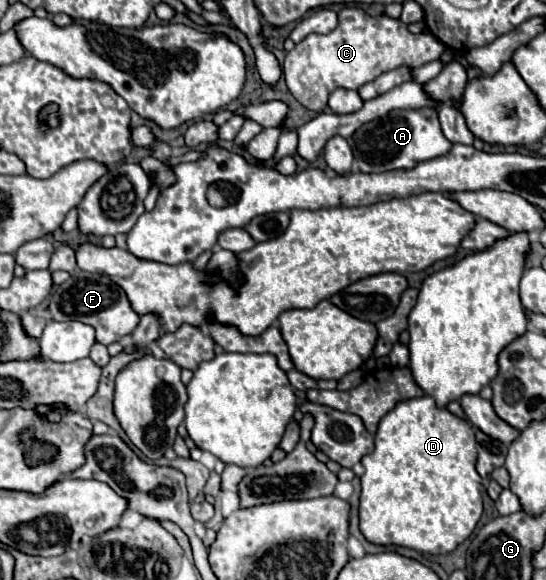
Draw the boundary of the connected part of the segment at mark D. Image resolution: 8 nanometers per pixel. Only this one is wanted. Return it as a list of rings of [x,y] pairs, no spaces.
[[[431,396],[397,402],[379,422],[375,450],[363,456],[365,474],[360,477],[363,492],[359,499],[359,528],[363,536],[381,546],[405,546],[417,552],[447,554],[465,542],[483,514],[481,476],[477,474],[477,441],[471,424],[465,418],[439,408]]]

